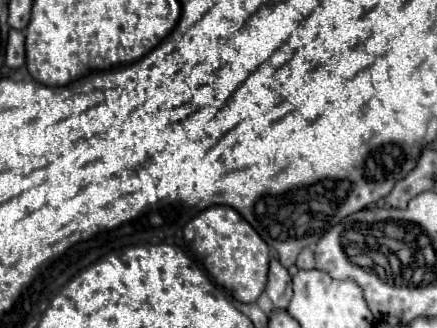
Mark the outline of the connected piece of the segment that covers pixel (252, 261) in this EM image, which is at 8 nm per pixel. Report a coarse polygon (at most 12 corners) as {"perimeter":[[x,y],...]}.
{"perimeter":[[231,206],[185,226],[201,264],[239,302],[267,284],[269,246]]}

